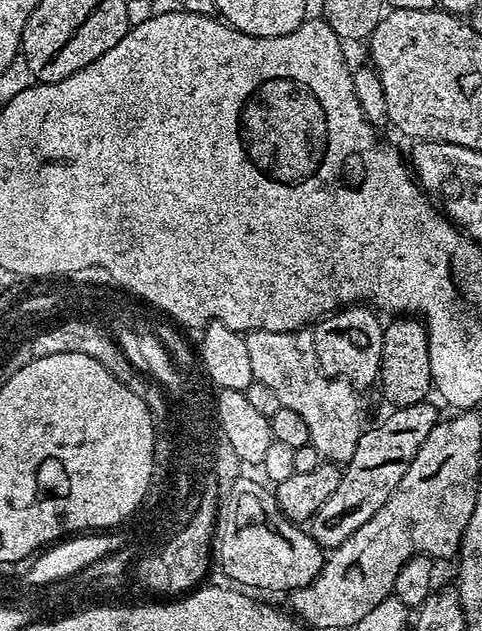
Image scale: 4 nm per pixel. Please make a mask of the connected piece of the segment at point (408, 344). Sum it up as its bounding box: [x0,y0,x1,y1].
[377,316,433,408]

